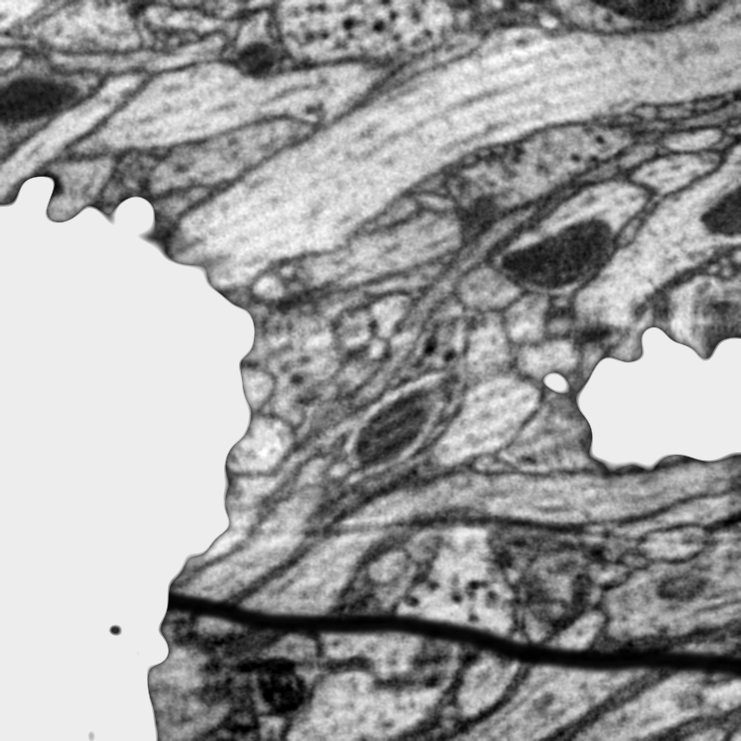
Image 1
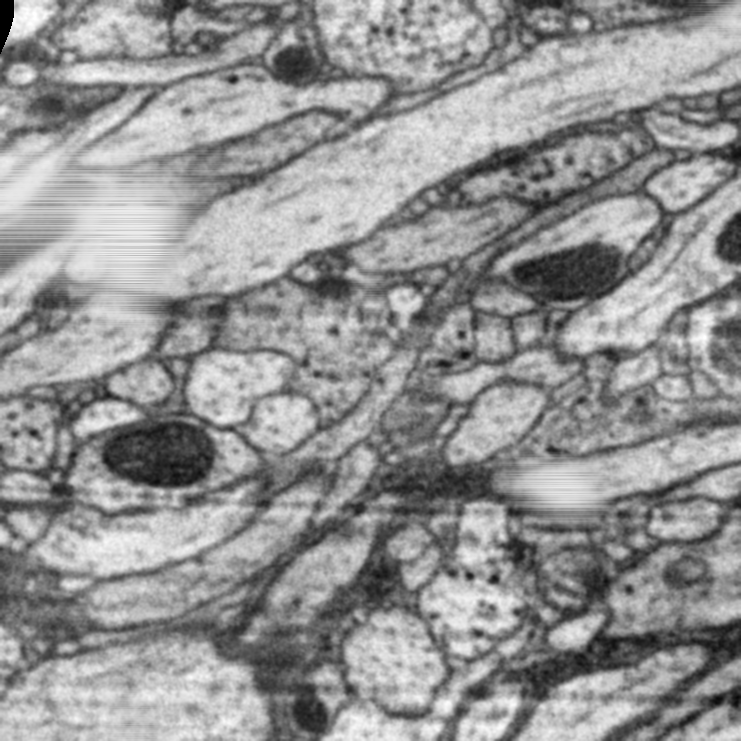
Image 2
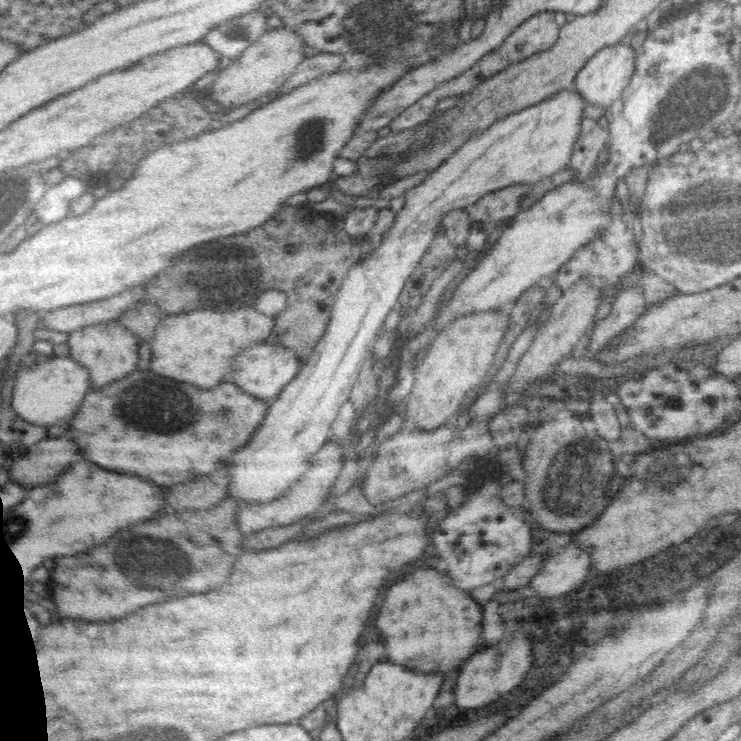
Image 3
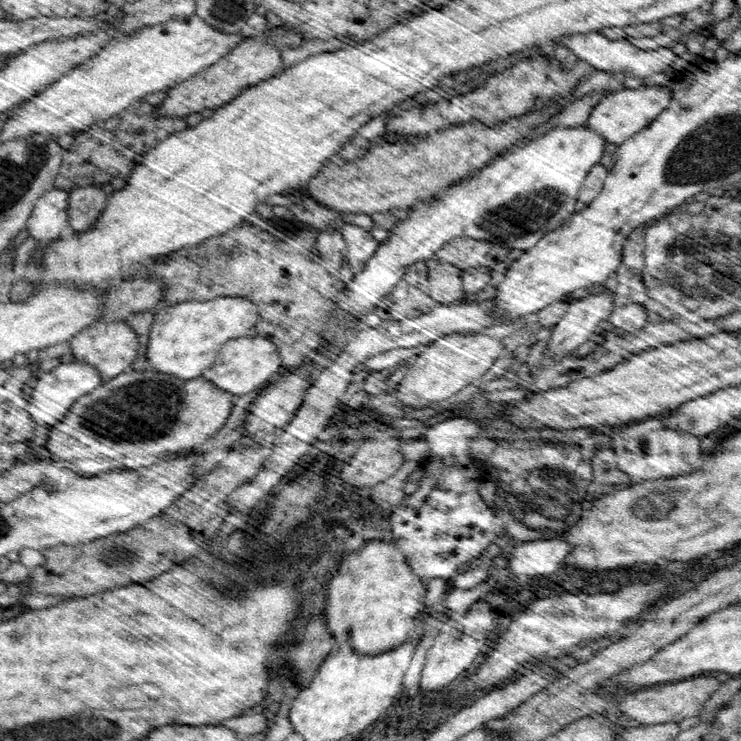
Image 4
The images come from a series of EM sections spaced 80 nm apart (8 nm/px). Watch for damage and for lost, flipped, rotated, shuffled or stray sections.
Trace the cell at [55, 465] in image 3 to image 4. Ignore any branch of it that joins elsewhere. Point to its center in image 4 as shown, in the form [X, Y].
[24, 476]

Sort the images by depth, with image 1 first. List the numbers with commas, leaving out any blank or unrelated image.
1, 2, 4, 3

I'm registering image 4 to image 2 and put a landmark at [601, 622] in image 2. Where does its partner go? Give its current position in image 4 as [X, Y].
[576, 547]

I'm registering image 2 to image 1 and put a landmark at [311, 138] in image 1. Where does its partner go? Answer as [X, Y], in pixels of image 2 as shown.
[345, 137]

